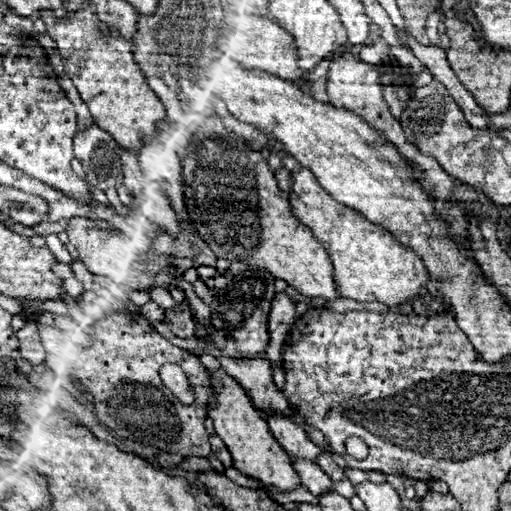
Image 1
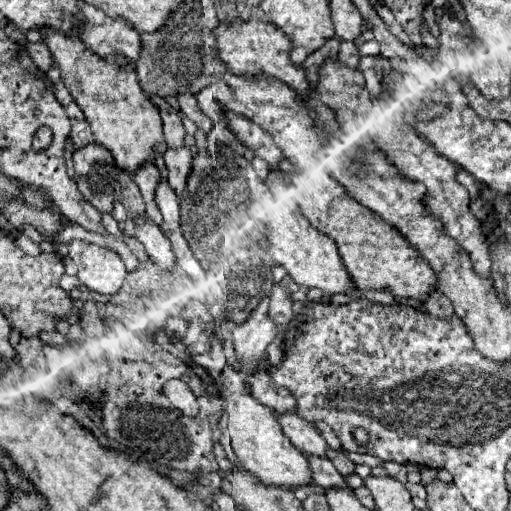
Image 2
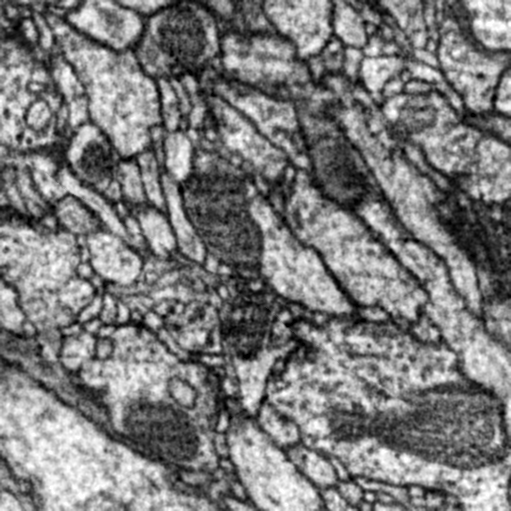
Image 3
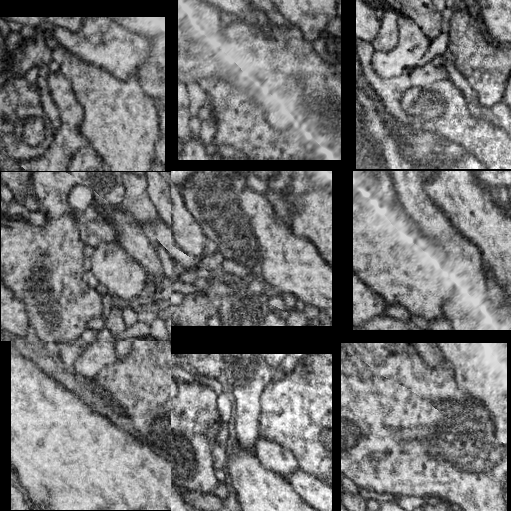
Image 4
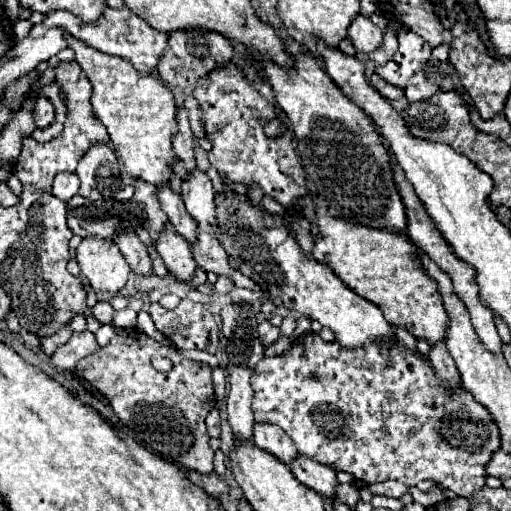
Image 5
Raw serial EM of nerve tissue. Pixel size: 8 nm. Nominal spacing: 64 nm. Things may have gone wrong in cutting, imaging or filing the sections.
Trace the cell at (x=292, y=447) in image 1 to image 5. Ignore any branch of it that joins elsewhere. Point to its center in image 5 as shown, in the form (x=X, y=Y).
(x=321, y=479)

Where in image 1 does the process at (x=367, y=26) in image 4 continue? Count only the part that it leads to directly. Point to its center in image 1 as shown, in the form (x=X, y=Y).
(x=351, y=12)

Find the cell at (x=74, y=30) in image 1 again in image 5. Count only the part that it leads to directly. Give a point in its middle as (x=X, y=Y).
(x=140, y=113)

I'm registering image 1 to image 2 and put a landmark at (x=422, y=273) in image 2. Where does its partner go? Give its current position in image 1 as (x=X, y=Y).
(x=420, y=285)

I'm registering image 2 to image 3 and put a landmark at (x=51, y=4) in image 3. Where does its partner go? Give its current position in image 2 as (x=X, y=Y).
(x=55, y=27)

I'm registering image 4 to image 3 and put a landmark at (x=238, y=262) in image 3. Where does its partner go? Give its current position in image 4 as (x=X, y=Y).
(x=231, y=249)

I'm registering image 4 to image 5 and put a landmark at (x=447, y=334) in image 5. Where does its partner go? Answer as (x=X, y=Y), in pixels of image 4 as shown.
(x=452, y=320)

